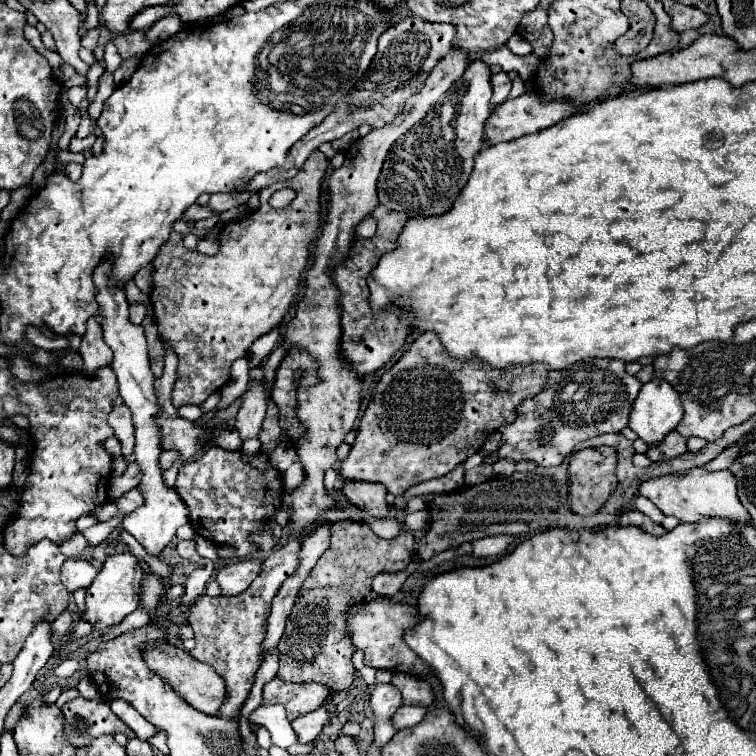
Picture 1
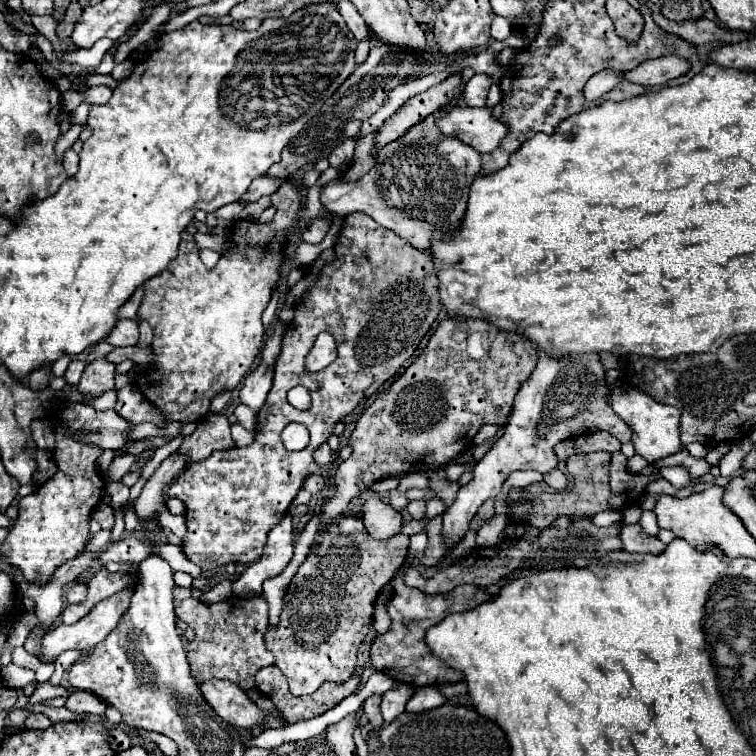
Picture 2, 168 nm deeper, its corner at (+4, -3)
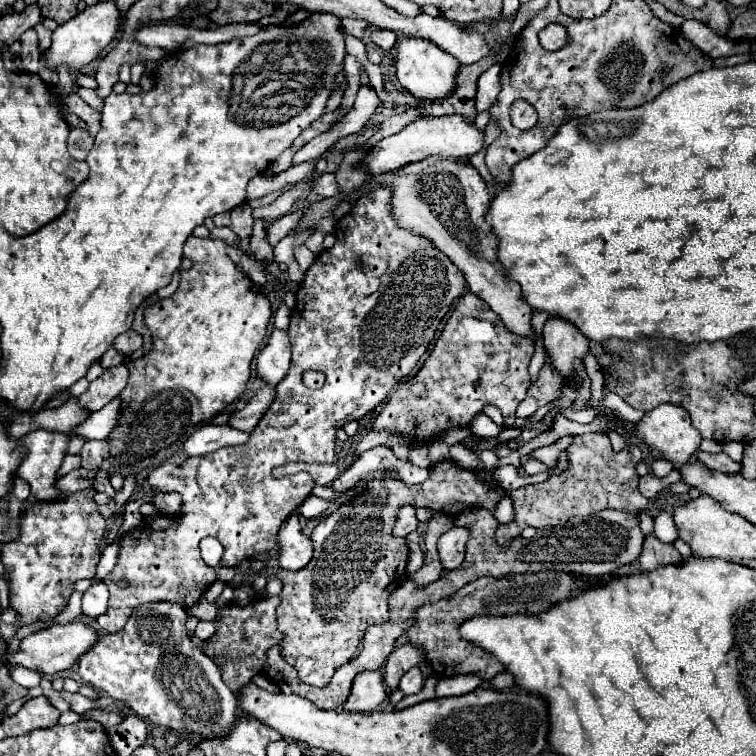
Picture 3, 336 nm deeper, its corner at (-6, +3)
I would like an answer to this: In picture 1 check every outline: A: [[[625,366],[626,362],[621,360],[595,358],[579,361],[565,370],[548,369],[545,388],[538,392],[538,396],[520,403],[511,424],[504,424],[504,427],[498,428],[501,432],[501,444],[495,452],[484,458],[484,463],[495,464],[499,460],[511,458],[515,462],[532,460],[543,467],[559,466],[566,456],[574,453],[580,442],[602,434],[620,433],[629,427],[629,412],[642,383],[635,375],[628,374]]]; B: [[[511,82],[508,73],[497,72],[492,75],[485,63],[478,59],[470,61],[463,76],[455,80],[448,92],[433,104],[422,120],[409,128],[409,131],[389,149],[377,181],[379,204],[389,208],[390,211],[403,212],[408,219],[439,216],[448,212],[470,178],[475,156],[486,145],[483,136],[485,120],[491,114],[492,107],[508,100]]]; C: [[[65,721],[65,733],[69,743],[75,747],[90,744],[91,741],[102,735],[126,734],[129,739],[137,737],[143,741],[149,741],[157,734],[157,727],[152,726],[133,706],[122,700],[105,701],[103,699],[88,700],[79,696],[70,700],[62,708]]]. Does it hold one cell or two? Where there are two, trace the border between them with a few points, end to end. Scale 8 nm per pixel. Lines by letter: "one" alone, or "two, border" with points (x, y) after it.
A: one
B: two, border (492, 75), (489, 79), (491, 87), (489, 103), (492, 106)
C: two, border (110, 701), (110, 709), (136, 736)

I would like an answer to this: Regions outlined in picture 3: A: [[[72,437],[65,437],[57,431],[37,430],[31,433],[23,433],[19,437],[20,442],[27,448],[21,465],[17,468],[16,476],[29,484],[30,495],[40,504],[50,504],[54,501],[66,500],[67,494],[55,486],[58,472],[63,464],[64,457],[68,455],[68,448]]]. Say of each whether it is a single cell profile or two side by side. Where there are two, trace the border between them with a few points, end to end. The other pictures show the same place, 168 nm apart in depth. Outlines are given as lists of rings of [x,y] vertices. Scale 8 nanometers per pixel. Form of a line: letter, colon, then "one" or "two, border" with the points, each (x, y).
A: one

